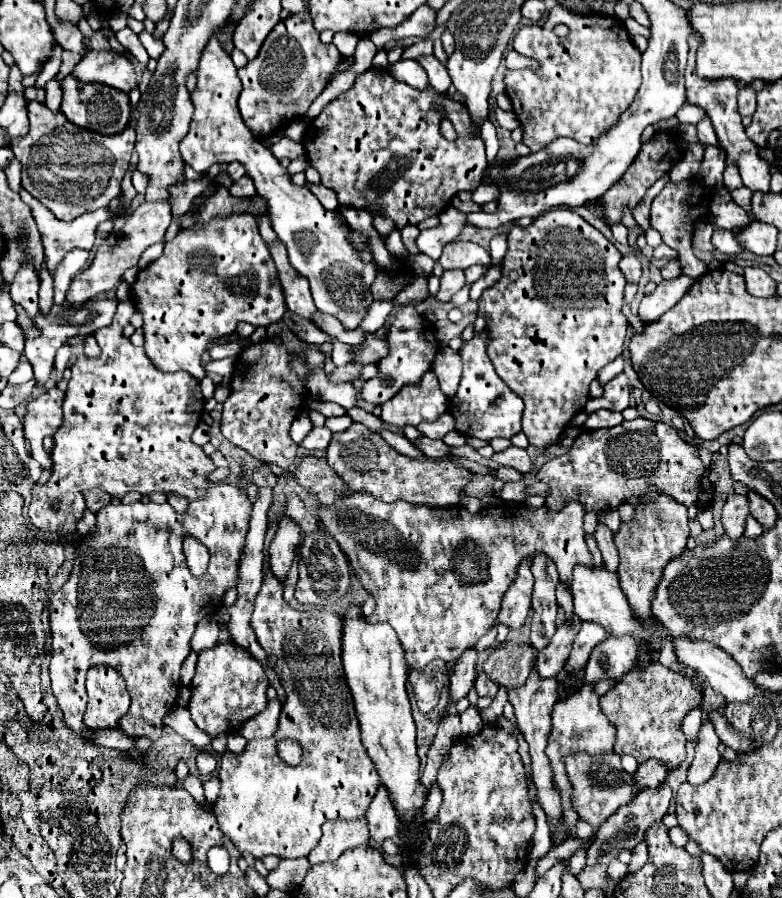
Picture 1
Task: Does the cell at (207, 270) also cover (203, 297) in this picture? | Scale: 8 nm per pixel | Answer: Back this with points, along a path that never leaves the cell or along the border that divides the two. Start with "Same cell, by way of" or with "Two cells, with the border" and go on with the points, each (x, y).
Same cell, by way of (191, 285)

